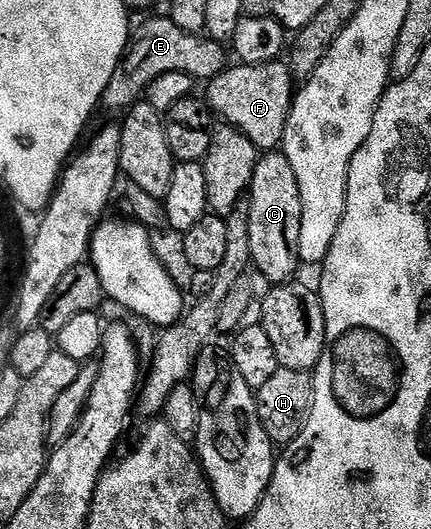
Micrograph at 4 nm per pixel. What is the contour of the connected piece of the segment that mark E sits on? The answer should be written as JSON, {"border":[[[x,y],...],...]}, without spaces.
{"border":[[[168,17],[149,19],[146,23],[136,24],[129,36],[129,46],[124,57],[119,61],[115,73],[105,90],[104,106],[111,110],[124,112],[144,96],[145,90],[155,81],[155,77],[163,77],[163,73],[187,73],[194,80],[208,81],[227,69],[225,63],[226,48],[216,39],[210,39],[196,31],[184,31]]]}

